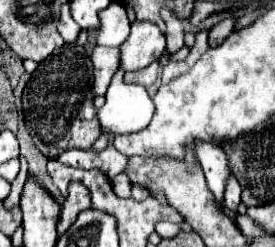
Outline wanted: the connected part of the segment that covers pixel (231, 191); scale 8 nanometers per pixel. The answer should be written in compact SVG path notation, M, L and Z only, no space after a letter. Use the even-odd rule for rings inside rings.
M234 177L226 183L224 205L226 205L230 211L236 211L236 207L240 205L240 185L238 185L238 181L236 181Z

